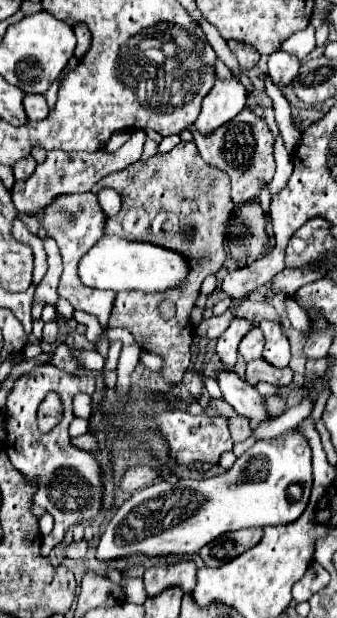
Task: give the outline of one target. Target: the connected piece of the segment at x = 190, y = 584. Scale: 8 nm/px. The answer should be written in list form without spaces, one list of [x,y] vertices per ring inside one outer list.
[[[181,560],[177,564],[151,566],[143,576],[147,596],[153,596],[169,586],[179,586],[183,592],[191,592],[197,584],[197,564],[193,560]]]

